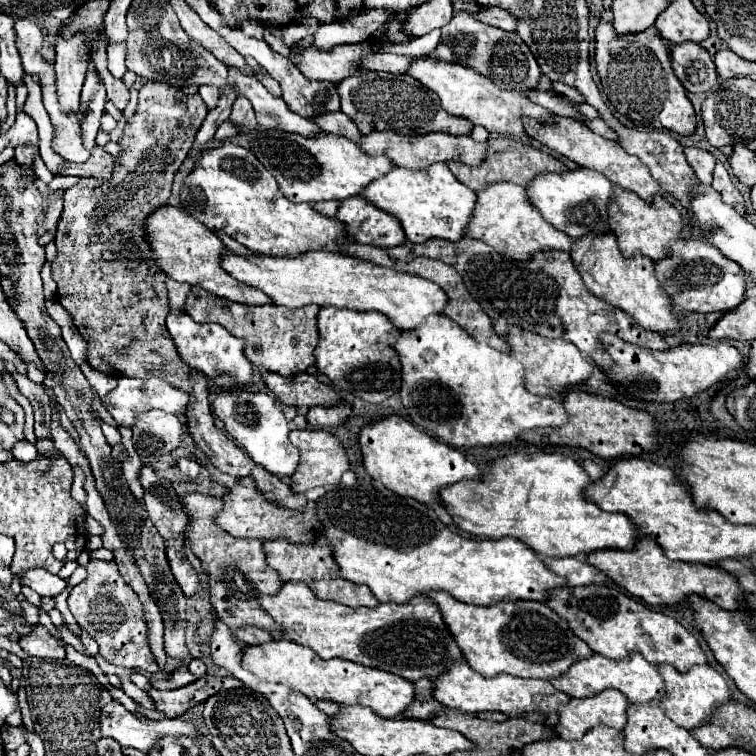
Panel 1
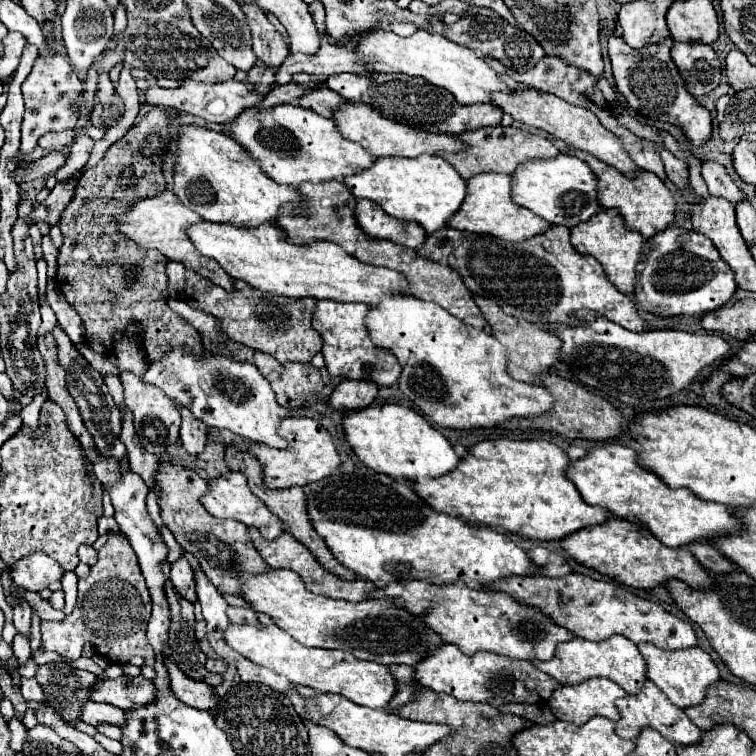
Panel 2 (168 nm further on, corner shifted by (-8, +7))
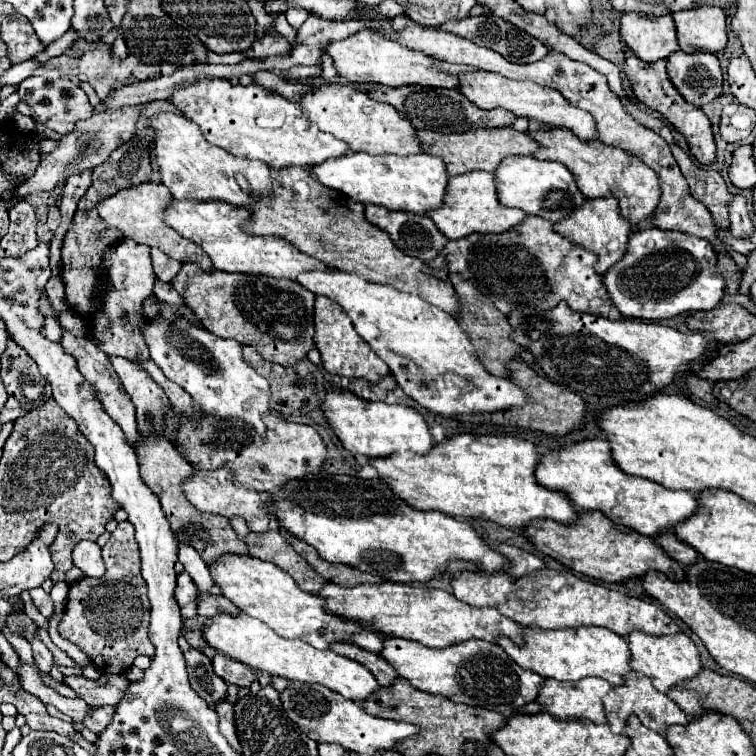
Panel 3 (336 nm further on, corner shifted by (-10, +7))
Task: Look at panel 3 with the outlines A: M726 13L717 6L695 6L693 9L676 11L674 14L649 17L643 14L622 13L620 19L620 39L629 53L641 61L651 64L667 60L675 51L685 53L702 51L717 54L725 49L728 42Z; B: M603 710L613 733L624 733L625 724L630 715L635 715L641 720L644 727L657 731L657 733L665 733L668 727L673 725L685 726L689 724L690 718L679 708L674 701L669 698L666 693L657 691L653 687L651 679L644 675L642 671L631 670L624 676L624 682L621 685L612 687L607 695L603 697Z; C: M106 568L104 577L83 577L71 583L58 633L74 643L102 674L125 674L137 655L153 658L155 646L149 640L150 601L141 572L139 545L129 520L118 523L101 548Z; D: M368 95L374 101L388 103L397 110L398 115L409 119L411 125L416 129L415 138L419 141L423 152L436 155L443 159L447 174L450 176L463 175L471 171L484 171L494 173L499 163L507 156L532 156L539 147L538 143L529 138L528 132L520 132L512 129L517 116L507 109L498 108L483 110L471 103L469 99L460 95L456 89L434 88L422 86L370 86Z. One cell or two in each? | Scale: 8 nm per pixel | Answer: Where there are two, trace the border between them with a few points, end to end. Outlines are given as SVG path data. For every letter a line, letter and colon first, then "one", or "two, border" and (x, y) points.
A: two, border (671, 14), (670, 17), (675, 26), (675, 36), (680, 49)
B: one
C: one
D: two, border (511, 127), (480, 127), (471, 128), (463, 132), (450, 133), (420, 128), (416, 130)

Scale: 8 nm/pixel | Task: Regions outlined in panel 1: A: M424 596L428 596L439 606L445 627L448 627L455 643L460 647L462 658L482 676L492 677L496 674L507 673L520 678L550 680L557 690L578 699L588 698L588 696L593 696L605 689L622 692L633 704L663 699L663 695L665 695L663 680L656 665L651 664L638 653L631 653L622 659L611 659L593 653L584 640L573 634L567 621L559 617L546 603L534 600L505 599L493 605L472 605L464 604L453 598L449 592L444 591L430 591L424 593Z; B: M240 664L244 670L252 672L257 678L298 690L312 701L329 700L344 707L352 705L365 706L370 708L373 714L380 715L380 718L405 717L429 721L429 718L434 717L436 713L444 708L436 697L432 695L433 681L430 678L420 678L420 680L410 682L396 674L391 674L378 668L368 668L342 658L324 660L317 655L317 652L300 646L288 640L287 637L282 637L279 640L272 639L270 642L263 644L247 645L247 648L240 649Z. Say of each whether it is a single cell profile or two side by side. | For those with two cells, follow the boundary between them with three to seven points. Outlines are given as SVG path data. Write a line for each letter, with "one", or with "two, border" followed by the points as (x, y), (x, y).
A: two, border (594, 653), (577, 659), (560, 676), (549, 679)
B: two, border (412, 682), (414, 700), (400, 716)

